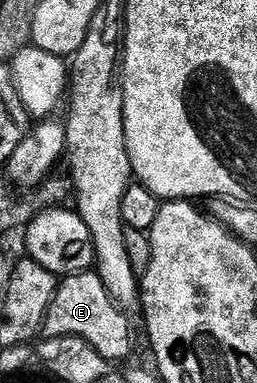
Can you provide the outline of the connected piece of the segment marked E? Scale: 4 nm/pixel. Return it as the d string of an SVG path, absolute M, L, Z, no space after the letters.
M96 272L70 274L60 279L57 295L47 312L44 333L50 338L84 338L89 346L117 364L120 358L127 357L133 350L133 326L121 310L124 309L113 301Z

